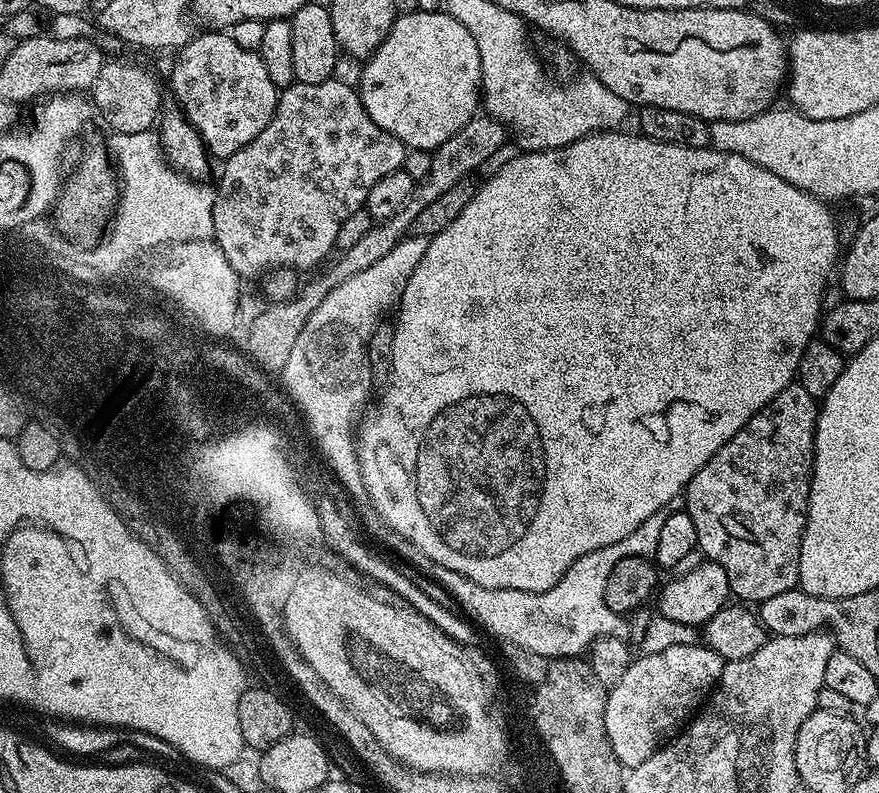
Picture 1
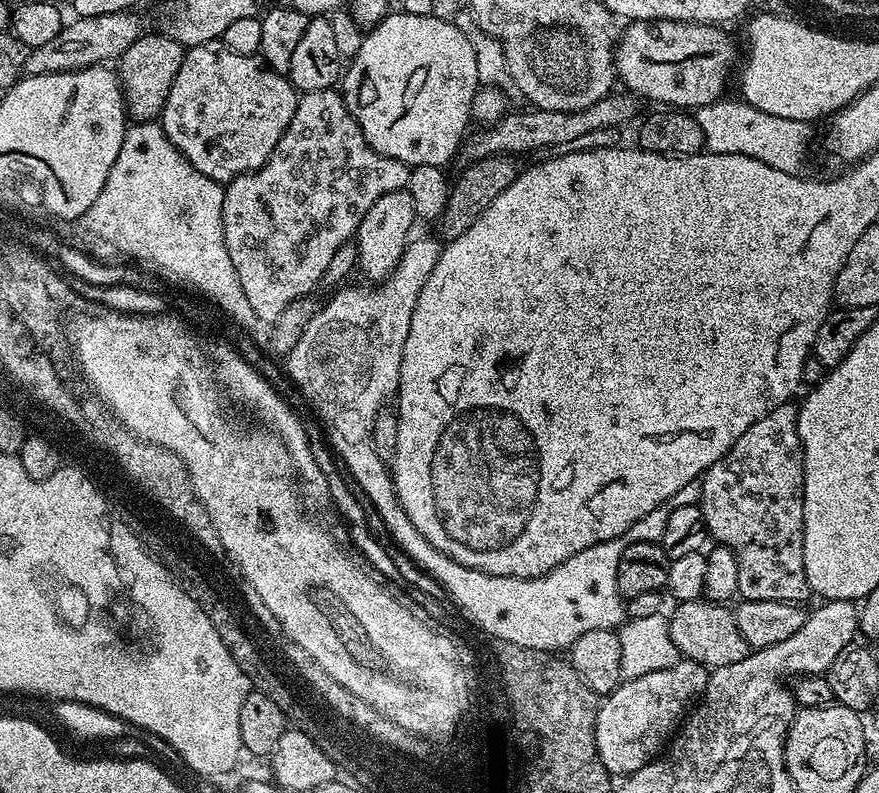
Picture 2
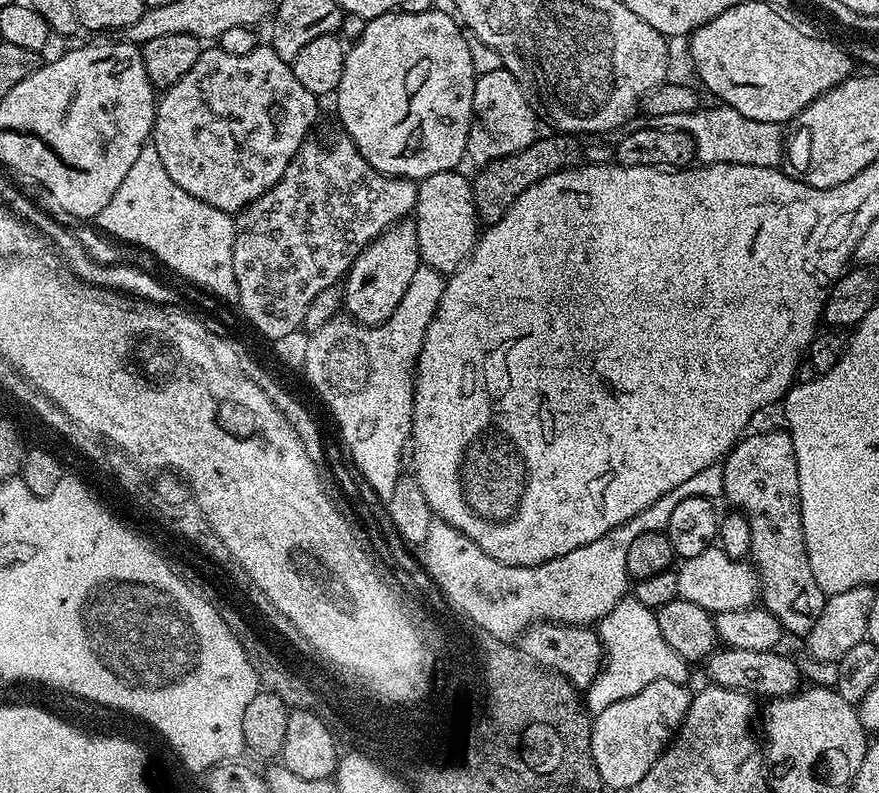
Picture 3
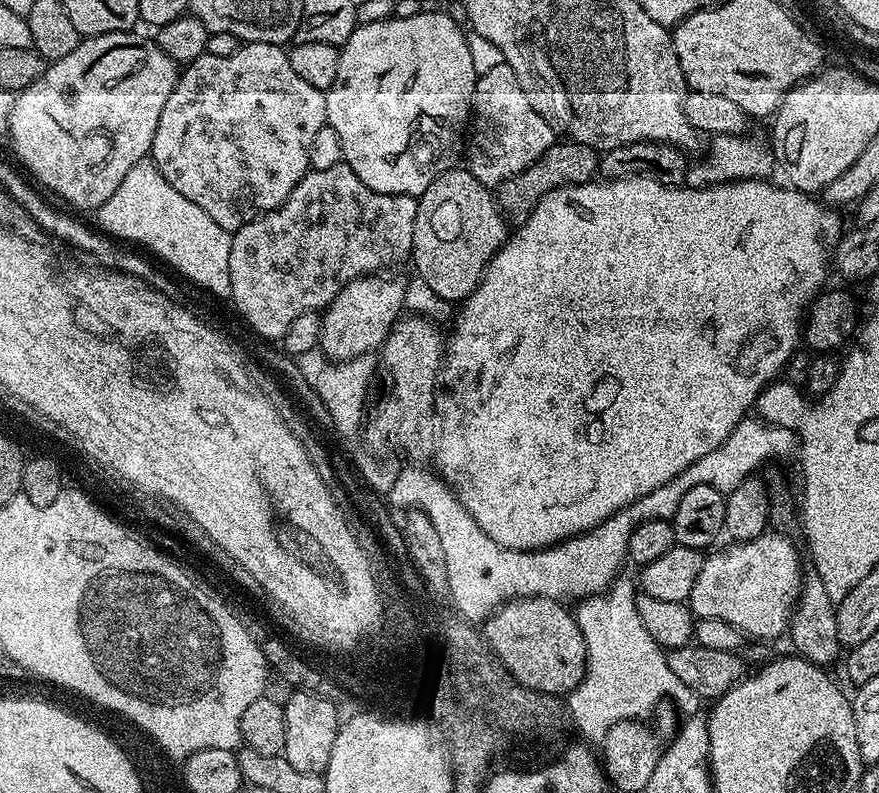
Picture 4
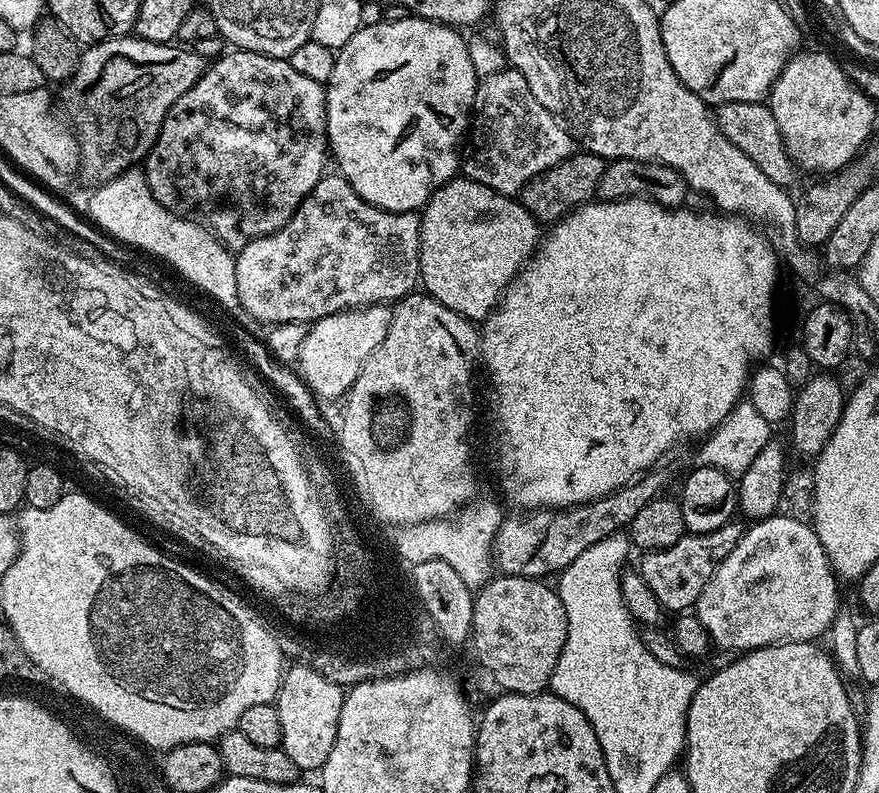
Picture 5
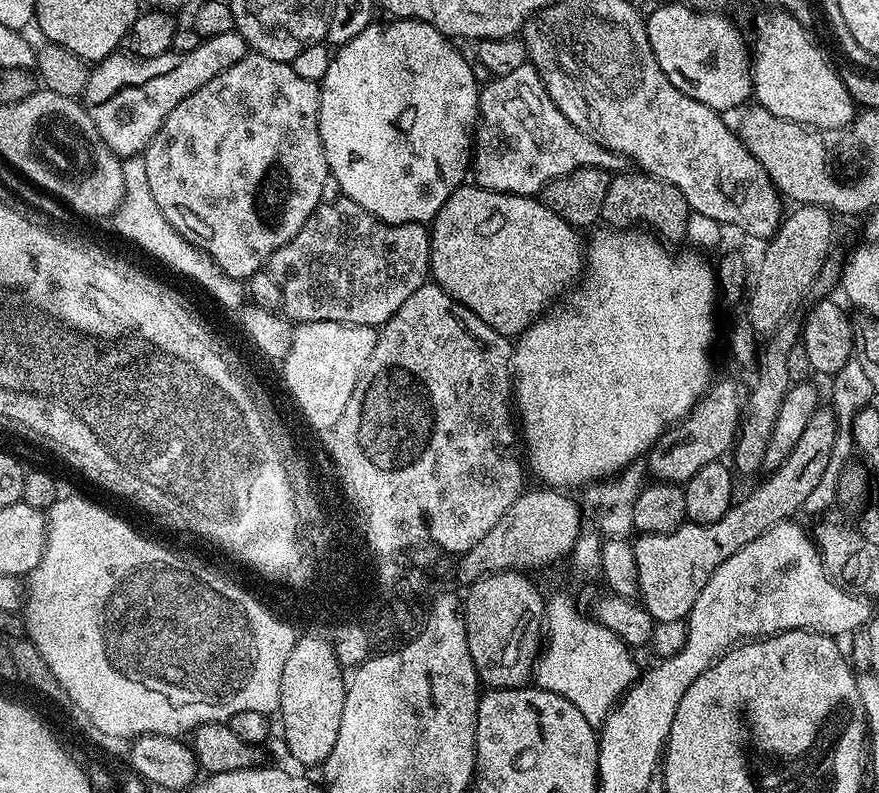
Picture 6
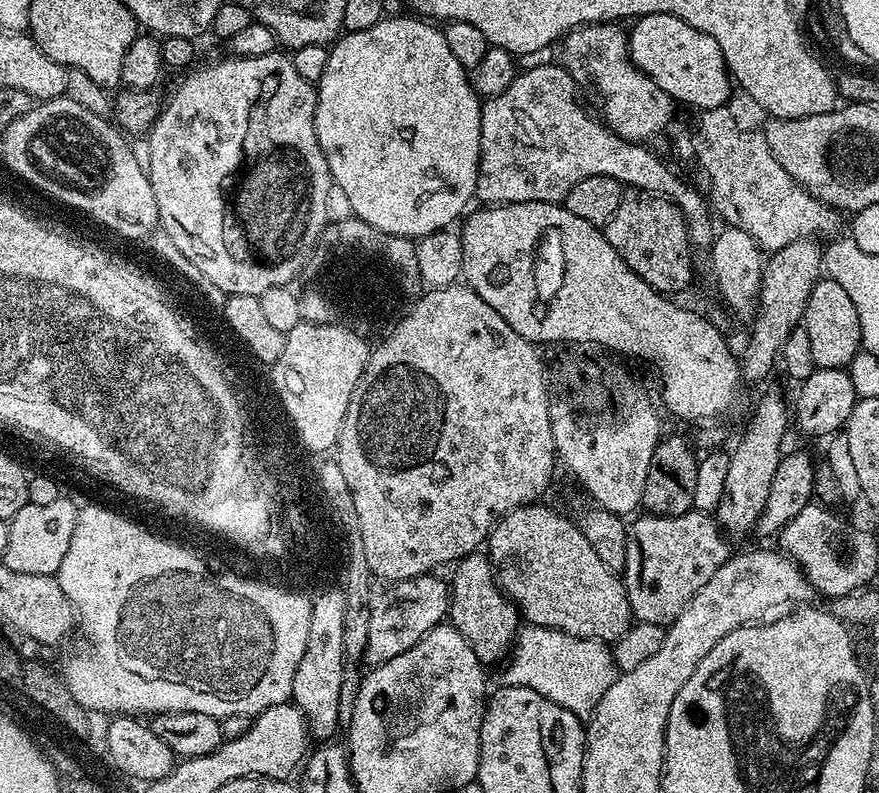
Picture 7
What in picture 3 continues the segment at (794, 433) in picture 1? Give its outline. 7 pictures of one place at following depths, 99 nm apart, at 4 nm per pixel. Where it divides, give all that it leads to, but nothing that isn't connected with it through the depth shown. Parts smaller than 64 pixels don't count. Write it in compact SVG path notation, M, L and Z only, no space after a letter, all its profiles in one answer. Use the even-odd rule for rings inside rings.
M787 430L754 432L737 440L724 457L722 496L748 519L750 560L760 577L759 603L778 618L787 635L804 638L822 614L826 589L818 586L806 554L794 442Z

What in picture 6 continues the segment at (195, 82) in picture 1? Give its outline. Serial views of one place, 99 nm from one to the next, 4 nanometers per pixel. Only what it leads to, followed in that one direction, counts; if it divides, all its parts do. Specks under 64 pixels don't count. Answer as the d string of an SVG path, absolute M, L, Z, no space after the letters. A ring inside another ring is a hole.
M249 54L242 58L230 70L222 70L206 86L194 90L164 120L163 126L158 130L158 134L149 142L142 155L146 162L146 182L150 182L150 194L154 194L154 202L158 202L158 210L178 230L178 234L185 236L190 243L208 255L214 263L223 270L230 278L244 282L247 276L252 276L256 271L263 269L267 265L268 259L279 250L286 246L302 226L306 226L306 218L314 214L314 210L325 199L324 187L330 184L330 173L326 154L322 146L322 138L318 130L318 110L320 109L320 90L314 82L306 82L306 78L298 78L294 74L291 63L274 58L266 58L259 54Z

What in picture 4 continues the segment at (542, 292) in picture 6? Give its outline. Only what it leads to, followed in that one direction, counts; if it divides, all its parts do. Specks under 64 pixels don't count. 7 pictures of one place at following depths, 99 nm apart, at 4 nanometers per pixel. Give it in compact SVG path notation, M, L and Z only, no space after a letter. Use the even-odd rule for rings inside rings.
M453 166L426 186L416 205L418 218L414 218L410 257L410 264L416 267L415 275L426 282L439 298L447 302L463 302L480 285L485 266L510 235L493 189L478 182L467 167Z

